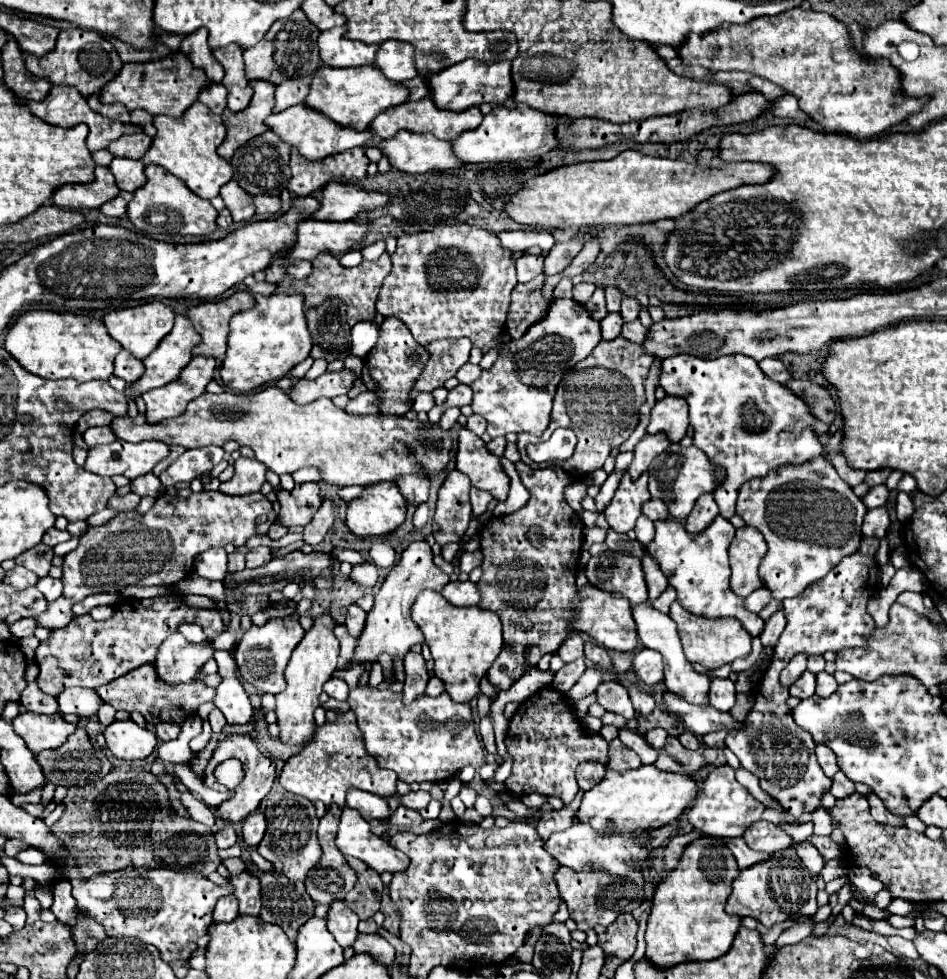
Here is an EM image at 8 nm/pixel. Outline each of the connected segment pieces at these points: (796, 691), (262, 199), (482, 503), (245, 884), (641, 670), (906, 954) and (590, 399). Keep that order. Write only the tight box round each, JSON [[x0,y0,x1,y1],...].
[[789,672,815,698],[255,196,281,216],[471,488,493,518],[229,870,261,916],[633,648,663,686],[887,936,919,960],[517,336,653,478]]

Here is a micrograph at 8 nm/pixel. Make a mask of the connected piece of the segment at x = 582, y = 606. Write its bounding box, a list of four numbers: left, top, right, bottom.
[571,584,637,652]

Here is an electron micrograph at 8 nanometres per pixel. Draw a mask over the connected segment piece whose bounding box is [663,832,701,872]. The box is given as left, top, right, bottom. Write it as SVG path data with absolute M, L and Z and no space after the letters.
M691 832L691 834L681 834L681 836L673 836L673 838L669 840L669 844L665 846L665 852L663 852L663 870L665 870L665 872L673 870L673 868L677 866L677 860L681 858L685 846L687 846L689 842L697 840L699 836L701 836L701 834L695 834L695 832Z

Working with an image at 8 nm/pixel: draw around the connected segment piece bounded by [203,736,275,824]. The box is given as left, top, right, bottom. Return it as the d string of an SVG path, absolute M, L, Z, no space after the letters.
M249 736L225 738L225 740L219 742L217 750L213 752L213 756L211 756L211 760L209 760L207 768L205 768L205 780L203 780L203 782L205 782L209 788L215 788L215 790L219 790L219 792L227 792L227 788L215 780L213 770L215 770L223 760L229 760L229 758L237 758L237 760L243 764L243 780L241 780L241 786L237 786L237 792L235 792L233 800L221 804L221 806L217 808L217 814L219 814L225 822L229 822L229 824L239 824L239 822L245 820L245 816L253 814L253 812L259 808L261 800L269 794L269 790L271 790L271 786L273 786L273 780L275 780L275 762L273 762L271 758L265 758L265 756L259 752L257 744L255 744Z

